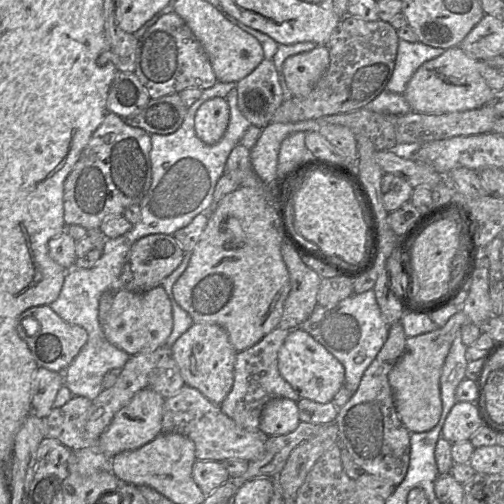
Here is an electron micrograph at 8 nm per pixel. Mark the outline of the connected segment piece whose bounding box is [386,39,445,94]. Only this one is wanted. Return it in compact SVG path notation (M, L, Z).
M400 39L395 68L386 90L403 94L415 72L427 61L439 57L445 52L423 42L408 42Z

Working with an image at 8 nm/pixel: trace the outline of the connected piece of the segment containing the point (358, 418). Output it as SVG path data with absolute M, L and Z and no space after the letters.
M401 322L389 326L388 338L376 358L364 372L356 393L339 409L335 424L338 443L367 474L398 486L405 478L410 462L410 432L397 414L388 375L405 350L407 336Z

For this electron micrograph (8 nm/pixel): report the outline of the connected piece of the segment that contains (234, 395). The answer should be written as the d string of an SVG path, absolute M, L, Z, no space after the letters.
M277 327L254 346L237 352L234 366L234 382L231 391L221 403L221 410L237 425L248 431L259 431L264 406L271 400L288 398L295 402L299 395L281 376L278 369L278 353L290 330Z

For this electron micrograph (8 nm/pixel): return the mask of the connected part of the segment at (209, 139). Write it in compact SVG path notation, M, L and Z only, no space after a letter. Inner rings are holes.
M214 97L205 101L196 111L194 130L207 145L217 144L226 132L230 110L225 98Z

